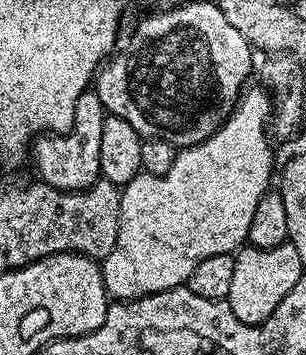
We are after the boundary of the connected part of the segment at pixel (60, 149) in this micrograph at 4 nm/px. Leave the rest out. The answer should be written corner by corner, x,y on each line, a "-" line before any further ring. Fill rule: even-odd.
88,90
81,94
81,98
75,107
75,121
66,134
44,134
34,141
33,156
35,152
35,168
39,171
38,179
44,184
53,186
62,192
84,192
92,188
101,179
101,126
104,118
101,98
97,98
94,90

